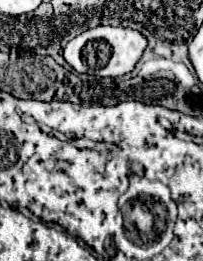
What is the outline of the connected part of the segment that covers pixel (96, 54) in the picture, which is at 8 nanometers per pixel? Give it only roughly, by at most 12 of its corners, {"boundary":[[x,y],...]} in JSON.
{"boundary":[[96,26],[64,48],[94,76],[134,70],[148,40],[132,28]]}

